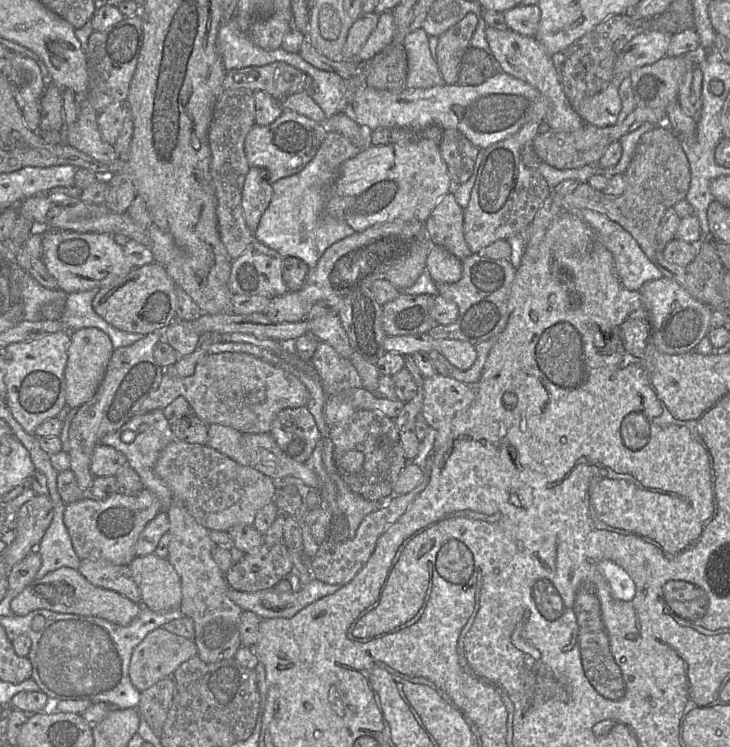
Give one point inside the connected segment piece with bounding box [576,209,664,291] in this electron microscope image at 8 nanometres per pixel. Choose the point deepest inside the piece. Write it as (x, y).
(634, 268)

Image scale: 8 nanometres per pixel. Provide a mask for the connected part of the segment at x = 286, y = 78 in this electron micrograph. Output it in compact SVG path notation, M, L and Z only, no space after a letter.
M275 62L227 71L223 87L224 90L264 91L277 101L282 101L296 93L312 95L314 81L309 75L289 64Z

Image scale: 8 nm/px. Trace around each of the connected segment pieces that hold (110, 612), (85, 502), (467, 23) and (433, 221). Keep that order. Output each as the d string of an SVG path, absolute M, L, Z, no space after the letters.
M61 567L40 579L35 579L20 593L14 594L10 607L13 615L24 616L38 609L57 613L95 616L120 626L130 624L139 614L141 605L108 589L94 586L76 569Z
M143 488L137 495L116 492L104 500L91 496L66 505L64 524L80 560L105 560L129 566L136 557L135 543L146 525L161 512L157 497Z
M466 14L438 37L436 62L446 84L458 83L460 63L477 26L477 17Z
M450 191L438 202L425 222L431 244L444 247L460 260L472 254L464 238L463 220L464 209Z

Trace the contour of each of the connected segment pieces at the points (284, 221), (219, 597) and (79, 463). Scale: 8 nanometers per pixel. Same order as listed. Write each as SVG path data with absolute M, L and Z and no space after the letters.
M327 132L315 156L301 171L271 184L272 197L254 233L255 240L277 251L283 258L289 256L299 258L311 269L317 264L328 247L352 235L354 230L344 221L327 215L325 206L332 186L339 175L341 165L348 159L355 157L362 149L352 144L340 133Z
M174 498L166 514L170 521L168 561L181 580L179 610L194 623L198 656L206 663L233 659L242 646L239 622L243 610L229 598L228 591L231 589L212 557L213 548L218 546L210 539L210 530L199 524L184 505Z
M153 332L142 336L132 345L114 349L96 393L77 409L70 423L66 453L70 459L70 470L75 474L78 486L85 492L89 490L94 478L90 462L93 450L101 438L118 430L137 414L144 399L160 385L166 368L155 361L153 347L161 339L161 332Z

